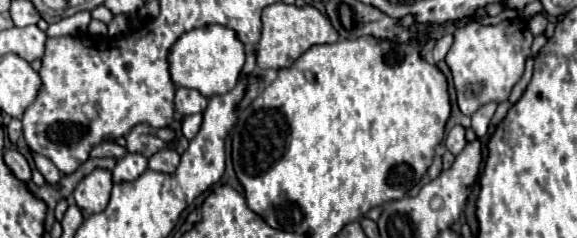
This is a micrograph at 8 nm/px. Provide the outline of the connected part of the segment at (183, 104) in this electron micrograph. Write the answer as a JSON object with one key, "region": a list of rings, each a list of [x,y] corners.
{"region":[[[179,87],[177,89],[177,97],[175,97],[175,109],[181,115],[193,115],[193,113],[203,113],[207,107],[207,99],[195,91],[195,89],[187,89],[187,87]]]}

